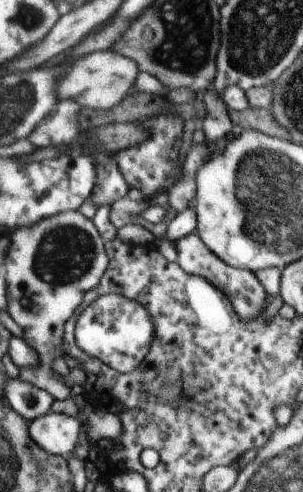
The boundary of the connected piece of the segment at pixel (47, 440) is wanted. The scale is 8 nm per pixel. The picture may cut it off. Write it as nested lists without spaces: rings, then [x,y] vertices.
[[[52,411],[28,424],[28,433],[38,446],[49,454],[64,458],[73,455],[85,432],[78,418]]]

